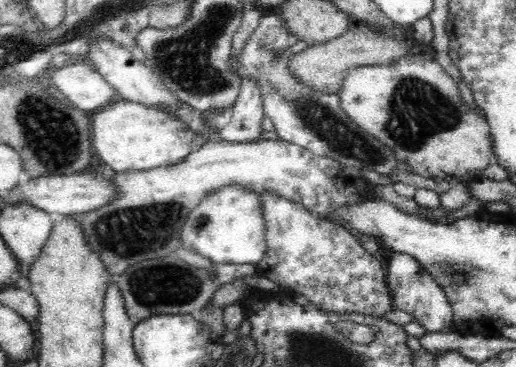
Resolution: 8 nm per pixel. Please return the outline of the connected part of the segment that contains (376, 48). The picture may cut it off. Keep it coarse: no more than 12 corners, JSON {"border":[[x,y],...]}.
{"border":[[350,16],[344,35],[292,56],[304,85],[338,93],[350,69],[392,65],[412,25]]}

